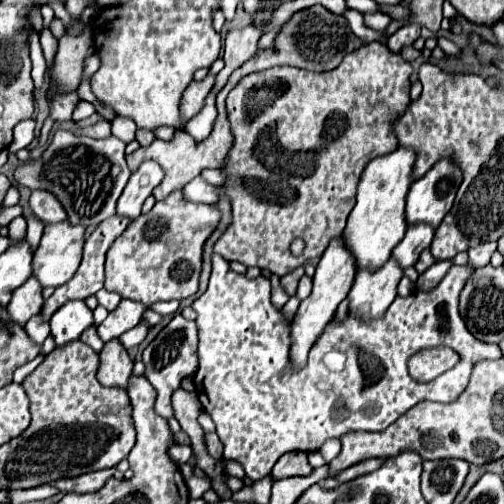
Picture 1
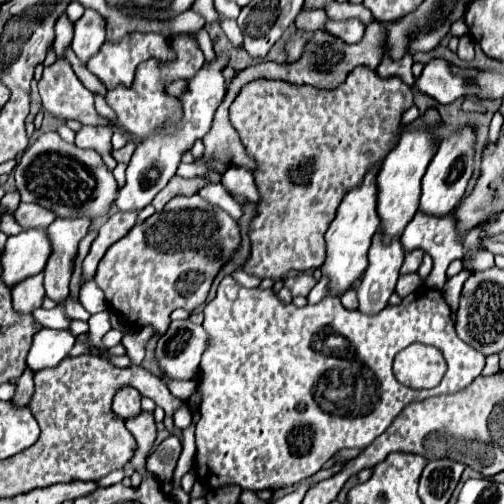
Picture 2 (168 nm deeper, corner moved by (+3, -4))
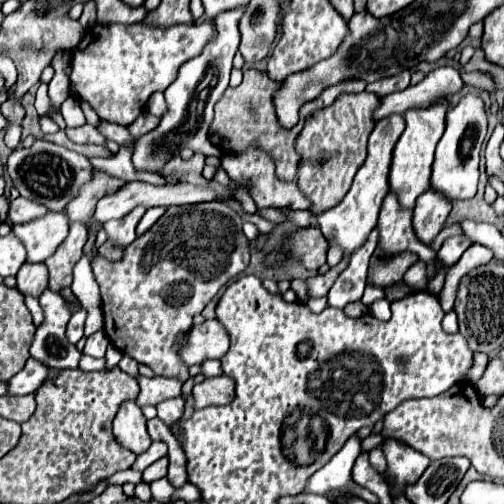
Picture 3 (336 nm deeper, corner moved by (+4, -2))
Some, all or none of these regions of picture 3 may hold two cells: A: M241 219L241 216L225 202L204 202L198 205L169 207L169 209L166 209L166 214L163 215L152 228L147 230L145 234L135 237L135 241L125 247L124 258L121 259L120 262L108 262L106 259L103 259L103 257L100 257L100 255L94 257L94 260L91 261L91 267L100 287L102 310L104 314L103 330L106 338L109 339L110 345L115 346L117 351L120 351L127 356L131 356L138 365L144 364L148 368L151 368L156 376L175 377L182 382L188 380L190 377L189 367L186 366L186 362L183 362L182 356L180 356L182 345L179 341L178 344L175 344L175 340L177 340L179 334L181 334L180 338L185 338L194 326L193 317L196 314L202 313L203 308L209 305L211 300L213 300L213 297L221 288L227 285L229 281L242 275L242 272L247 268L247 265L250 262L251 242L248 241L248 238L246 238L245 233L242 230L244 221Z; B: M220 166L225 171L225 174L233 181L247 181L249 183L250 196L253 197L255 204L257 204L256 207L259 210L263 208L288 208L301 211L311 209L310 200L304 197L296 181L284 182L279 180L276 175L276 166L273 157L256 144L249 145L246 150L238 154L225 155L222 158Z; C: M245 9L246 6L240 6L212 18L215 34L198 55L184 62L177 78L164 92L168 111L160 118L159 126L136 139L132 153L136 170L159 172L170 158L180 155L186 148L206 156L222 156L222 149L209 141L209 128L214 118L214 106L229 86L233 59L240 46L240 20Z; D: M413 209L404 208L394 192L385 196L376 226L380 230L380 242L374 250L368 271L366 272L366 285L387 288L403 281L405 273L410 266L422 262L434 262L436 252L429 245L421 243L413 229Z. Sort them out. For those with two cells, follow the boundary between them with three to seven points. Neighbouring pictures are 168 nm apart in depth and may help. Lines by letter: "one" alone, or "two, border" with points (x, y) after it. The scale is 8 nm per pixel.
A: one
B: one
C: one
D: two, border (377, 247), (385, 254), (408, 250), (413, 252), (419, 260)

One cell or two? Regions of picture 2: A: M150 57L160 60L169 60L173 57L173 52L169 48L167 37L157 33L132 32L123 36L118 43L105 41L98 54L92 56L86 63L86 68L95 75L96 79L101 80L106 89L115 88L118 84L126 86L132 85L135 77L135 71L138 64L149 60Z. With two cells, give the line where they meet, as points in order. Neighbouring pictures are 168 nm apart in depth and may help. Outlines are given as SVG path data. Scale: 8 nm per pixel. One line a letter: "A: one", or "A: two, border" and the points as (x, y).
A: one

